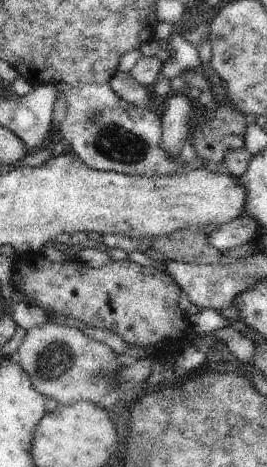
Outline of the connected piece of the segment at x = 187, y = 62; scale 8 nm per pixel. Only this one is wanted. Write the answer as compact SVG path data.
M182 34L173 41L169 41L167 46L172 51L171 57L162 65L159 76L154 84L164 79L171 80L182 72L193 70L200 64L197 46L184 39Z

